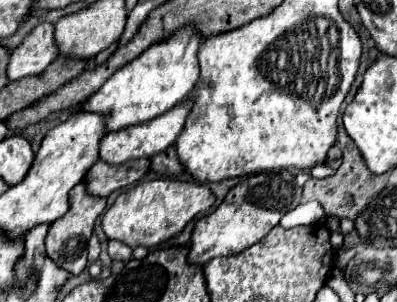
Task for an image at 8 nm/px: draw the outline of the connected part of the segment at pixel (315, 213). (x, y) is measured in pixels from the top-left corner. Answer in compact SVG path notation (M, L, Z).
M308 201L299 204L295 209L289 211L280 220L280 225L290 229L290 227L308 226L326 219L324 207L318 201Z

